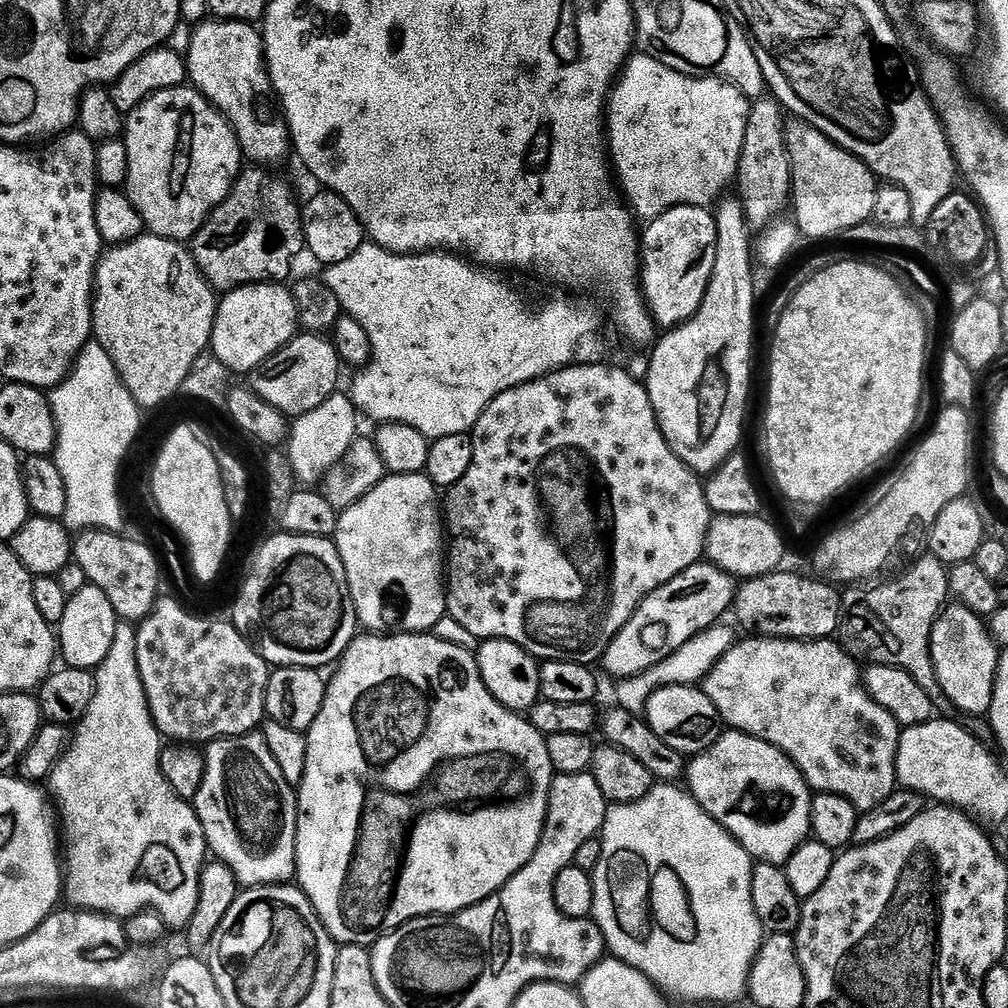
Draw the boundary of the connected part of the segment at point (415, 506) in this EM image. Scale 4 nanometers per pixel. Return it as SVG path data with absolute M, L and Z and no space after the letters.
M417 474L414 476L394 476L385 475L381 484L374 486L370 494L366 494L357 504L343 509L339 513L340 521L336 527L334 543L336 549L340 552L340 557L346 570L346 578L350 586L352 601L356 607L356 619L361 625L364 624L369 633L372 634L428 634L440 619L442 619L448 610L448 594L446 591L446 528L442 523L442 508L438 503L438 489L432 483L430 477L426 474Z

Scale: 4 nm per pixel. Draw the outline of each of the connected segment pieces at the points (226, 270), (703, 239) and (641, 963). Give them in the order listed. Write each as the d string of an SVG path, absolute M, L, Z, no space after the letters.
M248 166L241 171L240 177L234 182L234 186L230 190L230 194L222 201L213 212L208 215L208 221L196 231L196 235L190 241L190 251L192 257L196 260L197 266L200 267L200 272L204 275L208 285L213 290L220 294L227 294L236 288L245 288L247 284L266 284L269 282L284 282L287 281L287 276L292 272L292 263L296 260L296 255L299 254L300 248L305 247L304 243L304 217L302 215L301 205L296 205L296 196L292 193L292 188L280 176L275 176L275 171L269 170L264 166Z
M678 206L663 212L642 232L642 291L661 329L671 330L684 324L702 306L718 242L715 215L708 208Z
M663 782L633 804L612 804L598 839L602 858L592 876L592 916L602 930L607 951L637 968L669 997L745 999L752 964L766 939L750 898L754 861L747 850L683 787Z

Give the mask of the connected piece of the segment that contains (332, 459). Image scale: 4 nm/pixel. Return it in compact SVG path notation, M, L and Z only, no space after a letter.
M343 392L331 395L314 410L297 417L291 425L286 446L286 455L295 471L297 481L306 486L315 485L312 484L314 482L319 483L325 473L341 461L357 438L357 426L358 418L354 404Z

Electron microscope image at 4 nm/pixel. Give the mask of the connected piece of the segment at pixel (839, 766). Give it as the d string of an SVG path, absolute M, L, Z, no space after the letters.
M832 638L827 640L755 639L744 640L741 644L740 641L733 643L732 649L709 670L708 675L702 681L702 691L708 695L710 702L714 702L721 721L729 729L737 732L745 732L747 736L765 740L766 743L772 744L778 750L785 752L796 763L796 769L807 780L809 788L816 792L829 792L830 794L838 794L842 798L846 798L855 806L857 813L863 814L869 812L870 810L874 810L874 806L886 802L886 798L890 798L892 793L897 791L898 788L898 781L896 779L896 750L902 729L893 716L886 714L886 710L882 710L882 706L878 706L870 698L868 689L864 687L862 668L859 668L852 661L854 659L853 653L843 643L837 642Z

